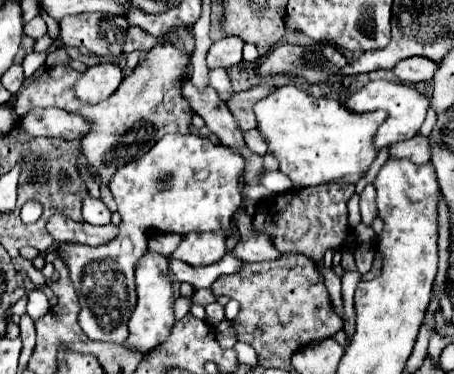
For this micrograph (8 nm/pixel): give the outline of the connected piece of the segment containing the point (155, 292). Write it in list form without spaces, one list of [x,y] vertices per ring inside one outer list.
[[[147,251],[141,257],[141,261],[137,265],[137,295],[139,295],[139,301],[129,319],[129,339],[125,345],[139,349],[143,353],[149,353],[151,349],[155,349],[169,337],[171,327],[175,323],[175,319],[173,319],[173,287],[171,287],[171,279],[167,273],[167,259],[163,255]]]

